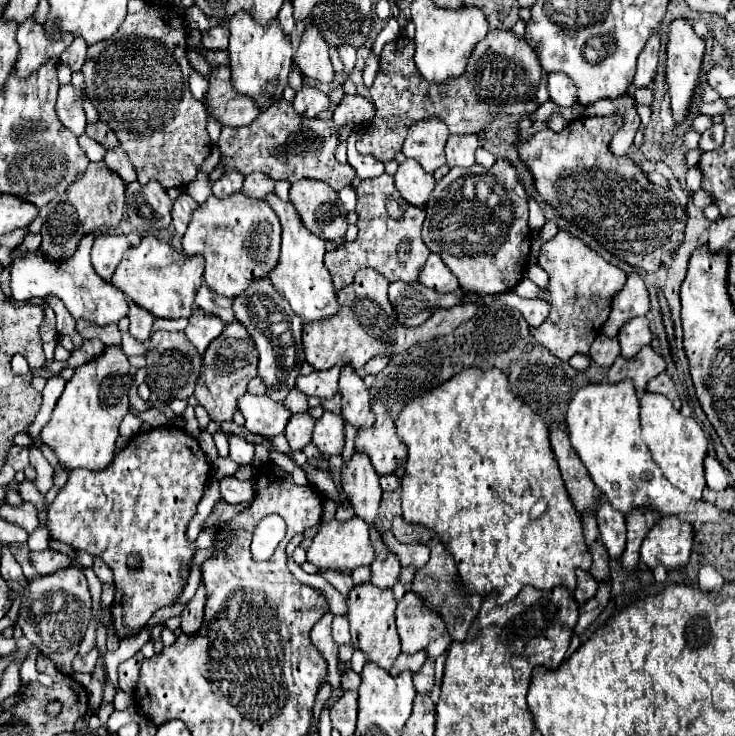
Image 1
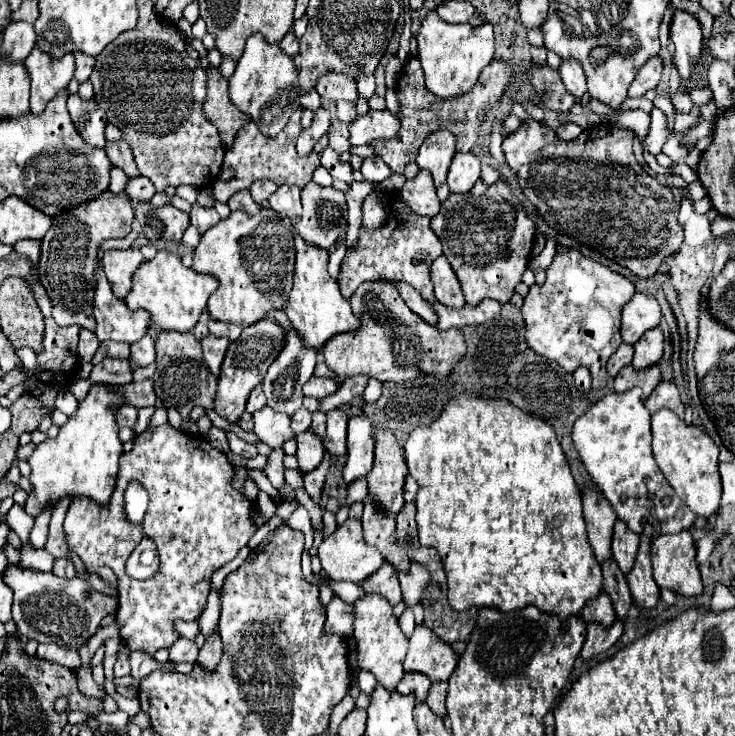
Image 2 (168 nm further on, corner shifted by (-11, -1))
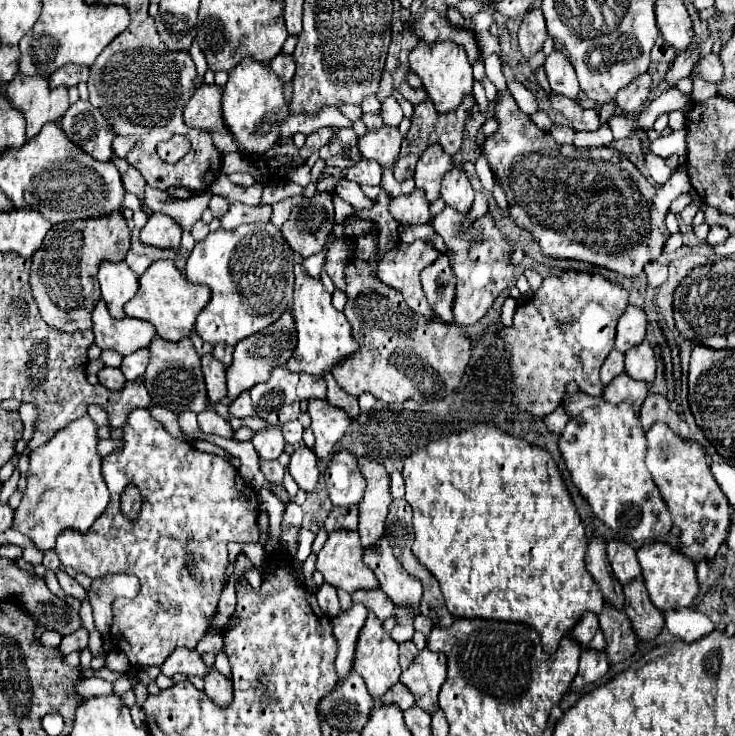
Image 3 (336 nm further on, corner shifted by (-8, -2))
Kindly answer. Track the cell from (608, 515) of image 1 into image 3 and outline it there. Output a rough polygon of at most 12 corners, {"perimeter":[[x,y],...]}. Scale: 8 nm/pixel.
{"perimeter":[[622,541],[606,547],[608,563],[620,585],[640,575],[636,549]]}

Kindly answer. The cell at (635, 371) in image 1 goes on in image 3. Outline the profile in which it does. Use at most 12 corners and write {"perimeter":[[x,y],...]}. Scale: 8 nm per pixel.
{"perimeter":[[626,373],[614,377],[602,399],[616,405],[630,401],[636,413],[648,385]]}

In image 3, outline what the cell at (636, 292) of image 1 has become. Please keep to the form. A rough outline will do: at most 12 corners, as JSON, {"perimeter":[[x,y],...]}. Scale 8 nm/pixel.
{"perimeter":[[628,305],[614,347],[622,353],[644,341],[646,315]]}

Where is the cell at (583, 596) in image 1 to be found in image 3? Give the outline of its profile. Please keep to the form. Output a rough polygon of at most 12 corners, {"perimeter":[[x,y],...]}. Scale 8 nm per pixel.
{"perimeter":[[586,613],[572,629],[580,647],[604,651],[598,615]]}

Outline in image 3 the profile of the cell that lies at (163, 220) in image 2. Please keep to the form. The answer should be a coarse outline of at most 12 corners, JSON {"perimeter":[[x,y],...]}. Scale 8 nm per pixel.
{"perimeter":[[150,213],[140,241],[178,249],[182,229],[164,213]]}

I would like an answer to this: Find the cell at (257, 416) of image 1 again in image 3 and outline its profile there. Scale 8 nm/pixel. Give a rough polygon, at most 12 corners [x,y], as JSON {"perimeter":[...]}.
{"perimeter":[[278,425],[252,437],[258,457],[278,459],[286,447]]}

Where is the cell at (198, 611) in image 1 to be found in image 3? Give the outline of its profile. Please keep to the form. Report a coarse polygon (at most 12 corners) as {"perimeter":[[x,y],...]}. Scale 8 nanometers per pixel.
{"perimeter":[[210,669],[204,679],[206,695],[218,705],[232,703],[232,683]]}

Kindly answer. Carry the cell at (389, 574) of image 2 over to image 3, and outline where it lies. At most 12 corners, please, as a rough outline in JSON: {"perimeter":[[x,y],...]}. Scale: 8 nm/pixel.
{"perimeter":[[382,589],[352,593],[380,621],[394,617],[392,601]]}

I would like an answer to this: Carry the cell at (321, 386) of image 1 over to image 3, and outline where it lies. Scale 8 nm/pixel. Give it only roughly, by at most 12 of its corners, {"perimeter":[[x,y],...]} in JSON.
{"perimeter":[[300,373],[298,399],[326,397],[326,381]]}

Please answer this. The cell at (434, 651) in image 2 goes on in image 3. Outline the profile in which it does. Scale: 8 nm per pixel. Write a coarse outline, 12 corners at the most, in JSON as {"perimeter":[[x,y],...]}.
{"perimeter":[[422,649],[400,681],[416,705],[438,711],[446,655]]}

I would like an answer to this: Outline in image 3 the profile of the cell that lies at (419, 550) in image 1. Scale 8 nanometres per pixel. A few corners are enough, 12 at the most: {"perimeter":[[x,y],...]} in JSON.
{"perimeter":[[396,609],[398,625],[392,629],[396,643],[412,641],[414,627],[408,613]]}

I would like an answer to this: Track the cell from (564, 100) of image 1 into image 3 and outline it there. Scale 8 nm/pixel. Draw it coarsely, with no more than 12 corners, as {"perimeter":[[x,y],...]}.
{"perimeter":[[560,51],[546,57],[544,71],[554,93],[578,101],[576,71]]}

